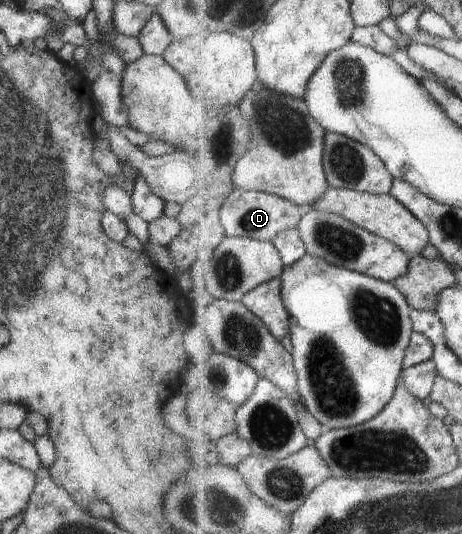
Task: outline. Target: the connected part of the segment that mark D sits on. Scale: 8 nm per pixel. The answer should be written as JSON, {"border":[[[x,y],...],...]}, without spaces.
{"border":[[[235,189],[225,200],[220,210],[220,222],[226,237],[244,237],[257,241],[273,242],[281,232],[297,228],[303,219],[306,209],[289,200],[260,191]]]}

